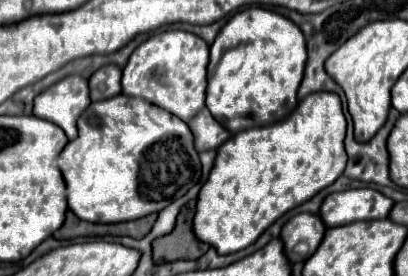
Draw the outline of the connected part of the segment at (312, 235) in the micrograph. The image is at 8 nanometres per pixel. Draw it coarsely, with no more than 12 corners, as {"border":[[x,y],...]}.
{"border":[[296,214],[282,228],[286,254],[300,242],[316,252],[326,226],[318,214]]}

